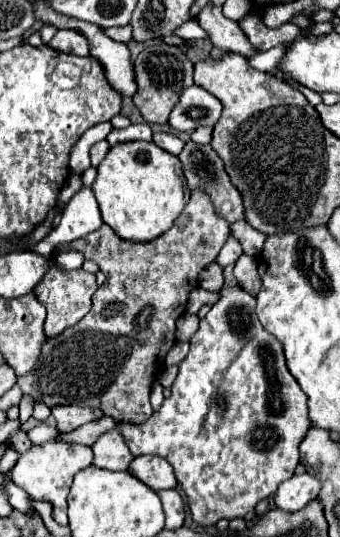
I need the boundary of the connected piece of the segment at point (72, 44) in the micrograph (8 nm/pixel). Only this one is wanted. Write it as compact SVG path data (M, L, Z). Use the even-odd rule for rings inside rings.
M60 29L54 39L50 41L50 47L62 51L62 53L74 53L74 55L90 55L90 43L82 33L76 29Z

